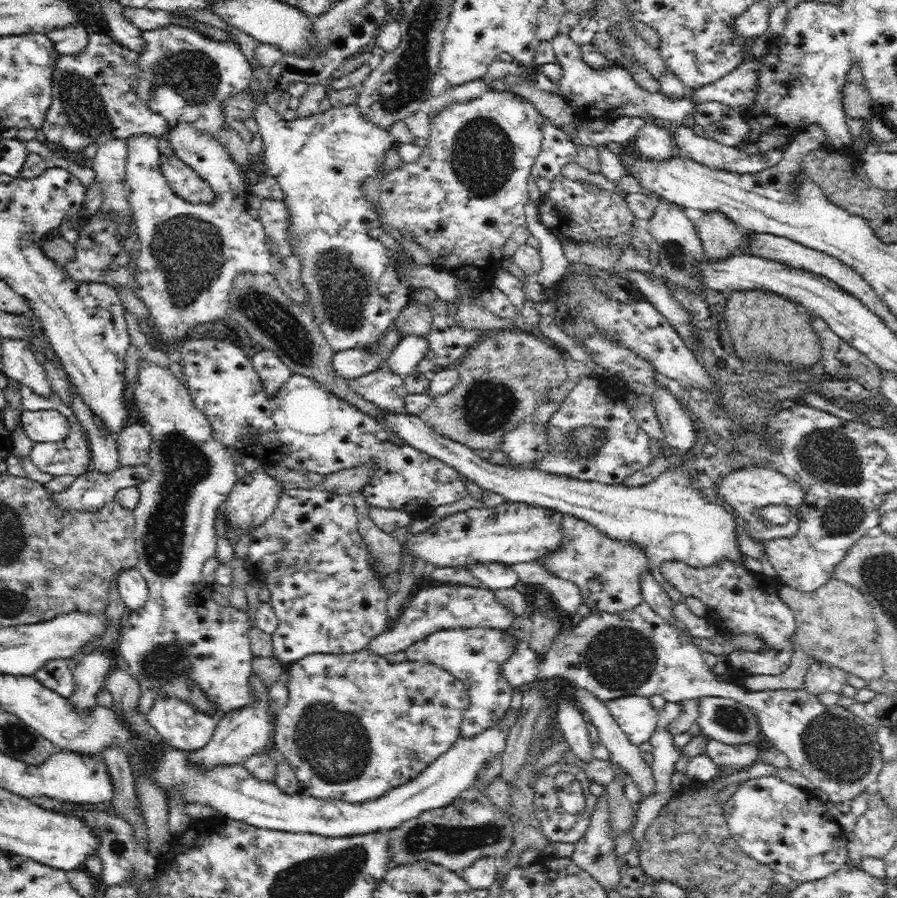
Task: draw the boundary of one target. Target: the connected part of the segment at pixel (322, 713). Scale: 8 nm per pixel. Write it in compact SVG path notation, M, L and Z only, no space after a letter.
M369 648L351 653L314 653L291 663L287 674L289 674L287 676L289 699L286 706L277 715L273 743L275 748L286 758L287 764L292 767L300 786L299 793L307 793L318 799L338 799L349 803L363 803L378 799L392 788L417 779L422 770L426 770L428 765L450 750L459 740L461 723L467 707L470 706L466 684L442 667L429 662L414 662L413 660L390 663L385 656L378 656Z

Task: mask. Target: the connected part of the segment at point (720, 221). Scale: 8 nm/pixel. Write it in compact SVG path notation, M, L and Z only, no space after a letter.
M718 211L698 214L695 223L705 257L710 262L734 256L746 235L732 220Z

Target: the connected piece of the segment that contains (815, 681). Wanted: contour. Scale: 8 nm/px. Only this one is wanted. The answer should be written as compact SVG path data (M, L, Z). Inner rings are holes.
M816 665L810 667L804 676L804 689L818 696L826 692L840 693L847 684L848 673L841 668Z

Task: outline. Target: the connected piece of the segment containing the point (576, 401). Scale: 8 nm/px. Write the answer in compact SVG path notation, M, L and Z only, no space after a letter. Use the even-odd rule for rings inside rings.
M582 376L580 382L560 403L558 410L547 422L547 435L550 450L533 467L576 480L620 485L630 474L646 468L655 458L650 453L649 434L634 420L624 398L616 396L616 392L608 388L606 382L600 382L590 376Z

